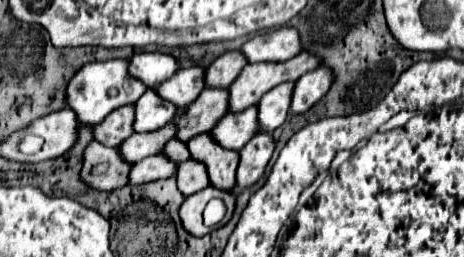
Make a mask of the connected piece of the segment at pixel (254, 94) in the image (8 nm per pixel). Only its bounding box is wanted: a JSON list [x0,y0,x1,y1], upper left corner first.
[228,52,318,112]

